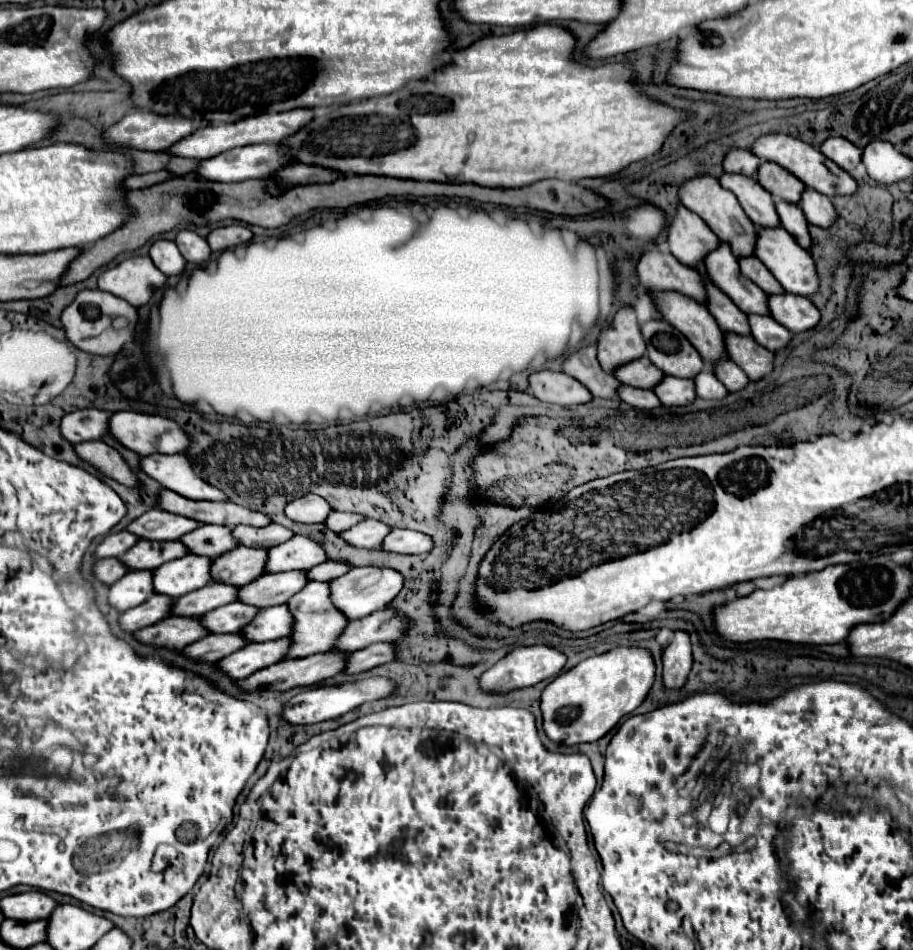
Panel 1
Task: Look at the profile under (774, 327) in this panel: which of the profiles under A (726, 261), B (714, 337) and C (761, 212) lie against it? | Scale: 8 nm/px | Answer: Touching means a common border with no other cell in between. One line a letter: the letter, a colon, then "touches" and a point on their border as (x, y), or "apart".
A: touches (759, 315)
B: apart
C: apart

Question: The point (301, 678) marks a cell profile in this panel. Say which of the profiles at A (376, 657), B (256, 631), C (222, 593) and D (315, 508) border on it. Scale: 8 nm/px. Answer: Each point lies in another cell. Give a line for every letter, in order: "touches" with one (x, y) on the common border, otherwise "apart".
A: touches (346, 662)
B: apart
C: apart
D: apart

